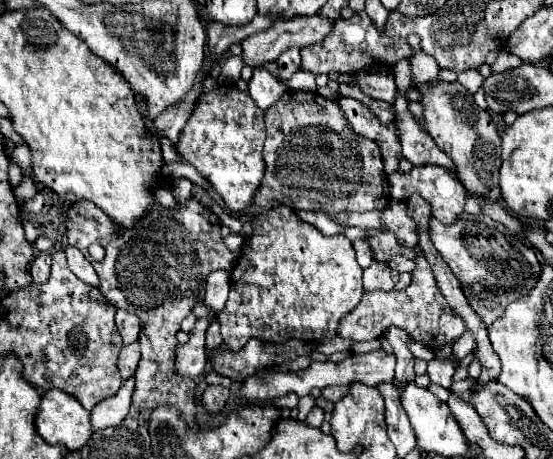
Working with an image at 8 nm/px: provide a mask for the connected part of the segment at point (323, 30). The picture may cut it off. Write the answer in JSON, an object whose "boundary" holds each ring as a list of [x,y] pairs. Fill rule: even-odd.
{"boundary":[[[295,16],[291,20],[281,20],[265,32],[253,34],[241,42],[243,46],[243,62],[251,68],[263,66],[279,58],[281,52],[289,50],[291,46],[305,48],[313,42],[319,42],[329,34],[333,22],[327,18],[315,16]]]}

